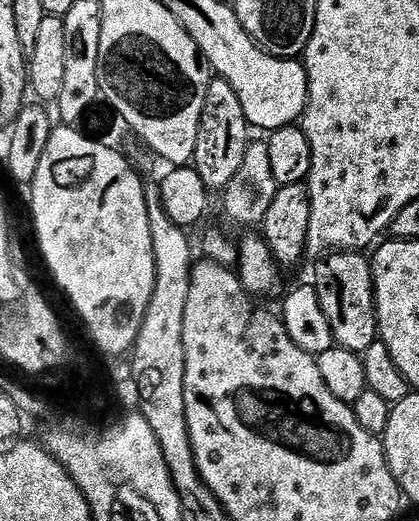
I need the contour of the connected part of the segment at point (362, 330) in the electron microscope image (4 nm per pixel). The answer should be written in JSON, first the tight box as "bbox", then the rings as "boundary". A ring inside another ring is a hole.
{"bbox":[314,250,380,355],"boundary":[[[355,250],[333,252],[317,261],[314,285],[318,300],[322,300],[322,312],[330,320],[330,332],[334,332],[337,346],[363,355],[370,344],[378,341],[380,329],[376,319],[376,293],[372,279],[372,264],[363,253]]]}

